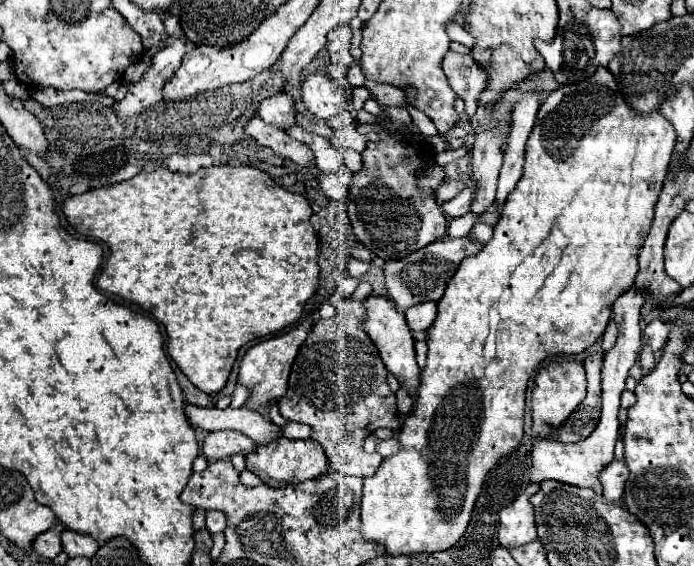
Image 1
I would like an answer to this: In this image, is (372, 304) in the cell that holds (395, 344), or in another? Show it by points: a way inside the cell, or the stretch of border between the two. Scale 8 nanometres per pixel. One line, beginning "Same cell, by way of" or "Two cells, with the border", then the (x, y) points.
Same cell, by way of (394, 331)

